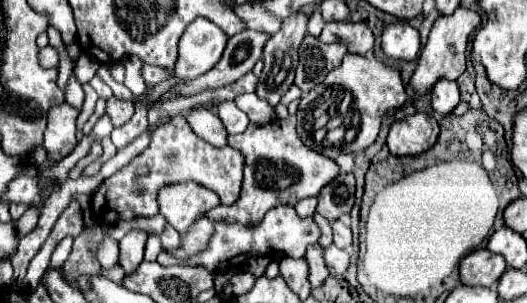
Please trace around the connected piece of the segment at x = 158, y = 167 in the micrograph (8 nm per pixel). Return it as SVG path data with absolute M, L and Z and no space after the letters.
M172 117L168 123L158 125L150 133L150 145L138 157L134 157L116 175L102 181L98 195L104 199L108 211L116 213L120 221L158 215L158 201L156 201L158 191L162 187L184 181L194 181L214 191L220 197L222 205L232 205L240 197L242 171L244 171L244 157L240 151L230 146L212 147L206 141L202 141L192 129L188 129L184 117Z

